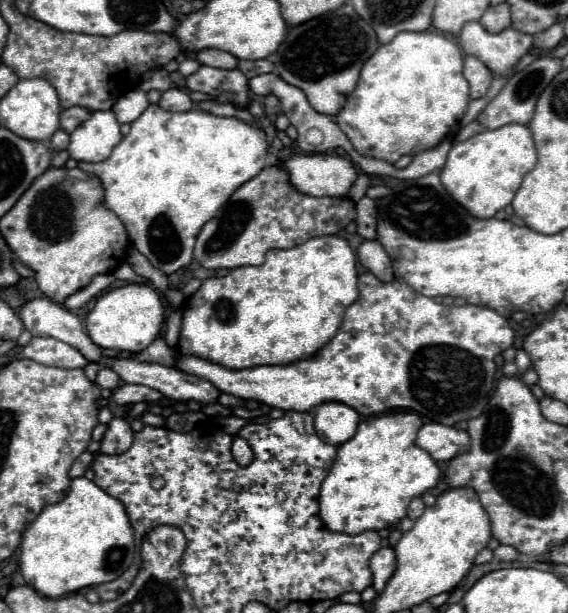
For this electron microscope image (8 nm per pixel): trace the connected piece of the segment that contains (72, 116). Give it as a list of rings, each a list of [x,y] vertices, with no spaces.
[[[73,106],[73,108],[67,108],[61,112],[61,130],[65,130],[67,134],[71,134],[81,122],[85,122],[89,118],[89,112],[79,108],[79,106]]]

